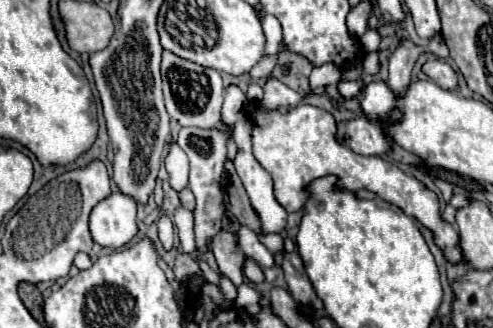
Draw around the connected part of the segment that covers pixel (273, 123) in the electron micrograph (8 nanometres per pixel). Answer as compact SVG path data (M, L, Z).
M297 106L289 110L287 114L281 112L257 112L251 110L253 116L253 156L257 162L271 174L275 184L275 196L279 204L287 212L297 212L305 206L309 194L307 186L323 176L337 176L337 190L349 190L357 192L361 188L377 194L389 204L395 204L401 208L407 216L415 218L421 226L431 230L433 242L443 252L445 260L451 264L463 264L465 256L459 248L459 232L453 224L445 222L441 218L439 198L433 190L429 190L423 182L417 178L401 172L397 166L387 162L381 156L359 156L353 150L345 148L343 144L337 144L333 140L333 128L335 120L327 110L315 108L315 106Z

